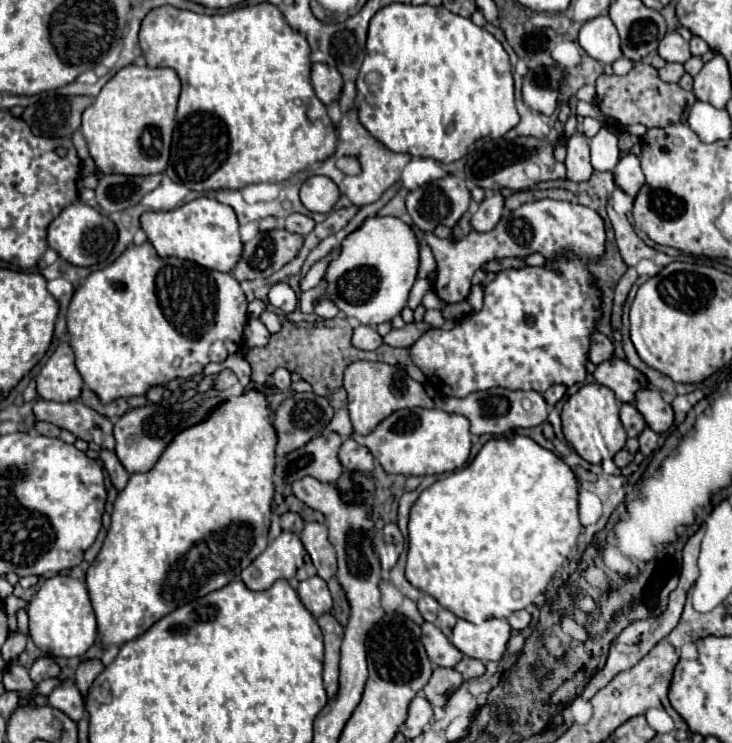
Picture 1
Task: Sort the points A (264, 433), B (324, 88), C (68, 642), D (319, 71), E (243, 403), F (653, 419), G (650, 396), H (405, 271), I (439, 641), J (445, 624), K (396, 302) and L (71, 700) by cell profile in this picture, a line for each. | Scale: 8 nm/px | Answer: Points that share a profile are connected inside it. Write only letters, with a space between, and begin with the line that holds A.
A E
B D
C
F G
H K
I
J
L

